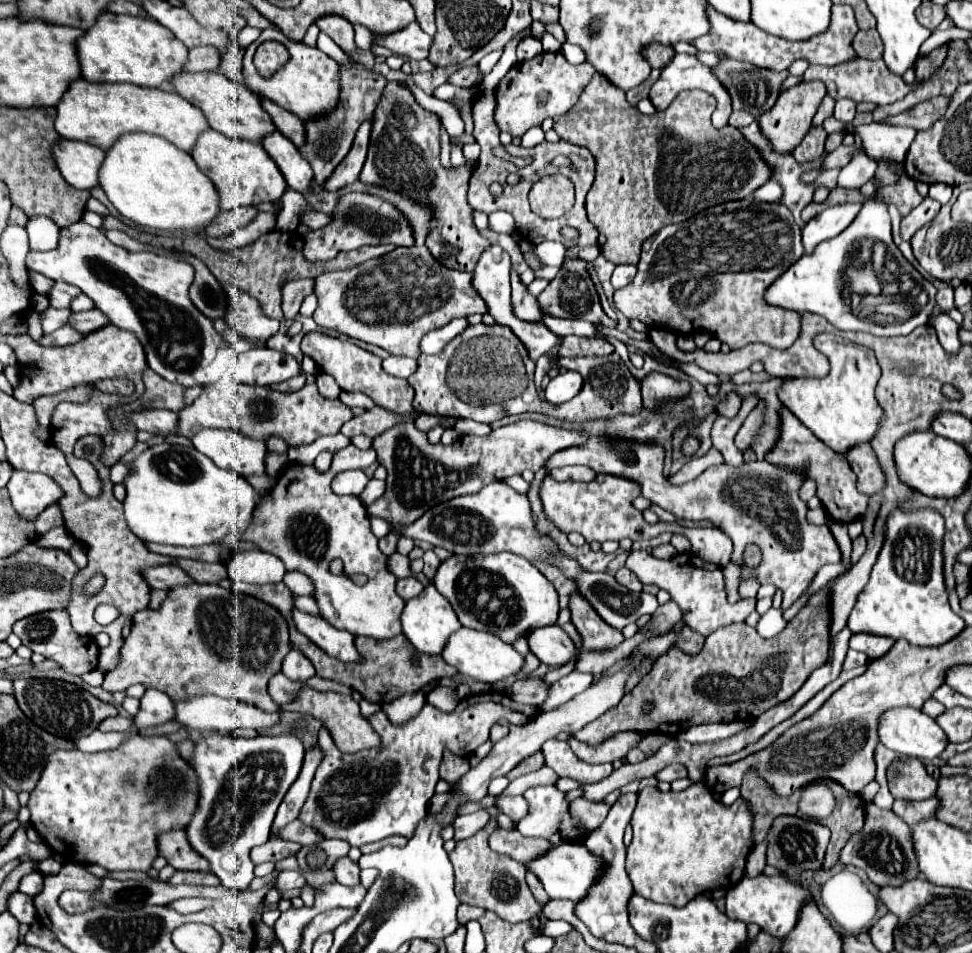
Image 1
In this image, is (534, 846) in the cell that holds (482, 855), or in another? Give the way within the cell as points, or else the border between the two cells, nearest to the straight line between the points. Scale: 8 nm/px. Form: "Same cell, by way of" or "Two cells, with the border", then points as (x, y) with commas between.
Two cells, with the border (498, 827), (490, 834), (490, 848), (494, 852), (505, 854), (516, 860), (516, 862), (524, 864)

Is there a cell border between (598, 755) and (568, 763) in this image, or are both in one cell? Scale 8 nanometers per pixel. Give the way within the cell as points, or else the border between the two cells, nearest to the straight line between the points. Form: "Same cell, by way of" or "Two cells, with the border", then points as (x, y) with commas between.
Two cells, with the border (567, 741), (569, 749), (572, 749), (572, 752), (576, 754), (576, 756), (580, 760), (583, 760), (588, 764), (610, 764)

